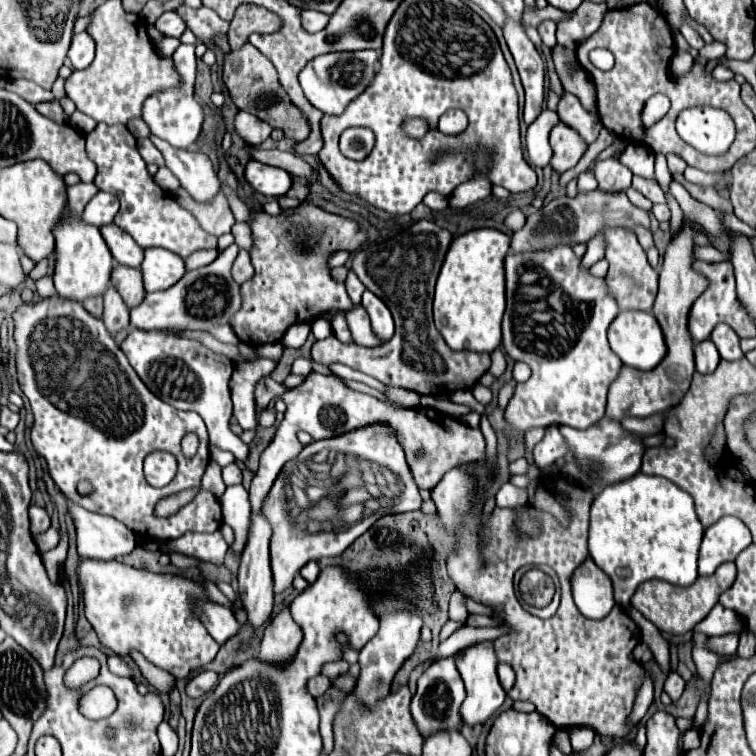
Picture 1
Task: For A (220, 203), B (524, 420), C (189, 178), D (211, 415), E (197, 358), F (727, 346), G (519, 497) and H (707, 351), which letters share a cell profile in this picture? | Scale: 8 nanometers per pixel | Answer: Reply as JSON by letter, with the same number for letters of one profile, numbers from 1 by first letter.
{"A":1,"B":2,"C":3,"D":4,"E":4,"F":5,"G":6,"H":7}

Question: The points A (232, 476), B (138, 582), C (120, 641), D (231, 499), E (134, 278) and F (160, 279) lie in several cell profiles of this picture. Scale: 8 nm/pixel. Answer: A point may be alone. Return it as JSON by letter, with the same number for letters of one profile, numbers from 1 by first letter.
{"A":1,"B":2,"C":2,"D":3,"E":4,"F":5}

